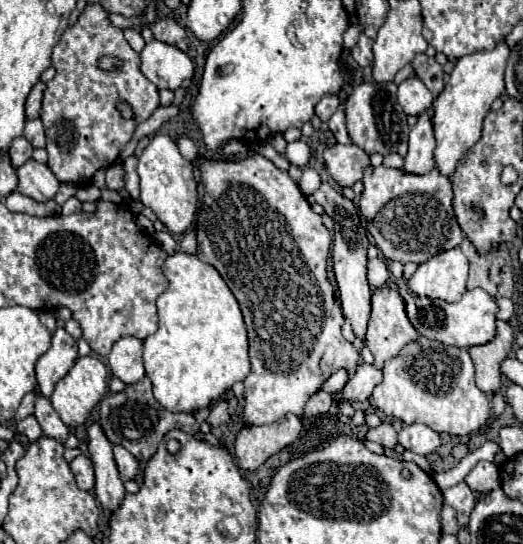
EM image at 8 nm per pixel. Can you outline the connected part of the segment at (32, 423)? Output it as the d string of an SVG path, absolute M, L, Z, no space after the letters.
M27 416L27 418L23 418L23 420L17 424L17 432L25 434L31 442L35 442L35 440L41 438L41 426L39 426L39 422L37 422L35 416Z

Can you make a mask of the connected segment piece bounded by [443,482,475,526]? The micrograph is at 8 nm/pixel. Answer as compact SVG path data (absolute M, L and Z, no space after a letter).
M459 482L457 486L445 490L443 496L445 496L445 504L449 504L457 512L459 524L467 526L469 514L471 514L473 506L475 506L475 494L473 494L473 490L465 482Z

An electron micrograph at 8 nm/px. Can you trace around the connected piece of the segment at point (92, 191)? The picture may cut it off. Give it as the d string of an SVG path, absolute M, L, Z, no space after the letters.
M93 184L81 186L79 192L77 192L77 198L79 198L81 202L97 202L97 200L101 198L101 190L99 190L97 186L93 186Z

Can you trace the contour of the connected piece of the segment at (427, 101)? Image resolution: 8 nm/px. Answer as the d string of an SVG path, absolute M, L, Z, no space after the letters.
M409 76L405 82L399 84L397 90L397 100L401 102L405 114L411 116L419 116L421 112L425 112L433 104L433 98L435 96L427 90L427 86L417 76Z

